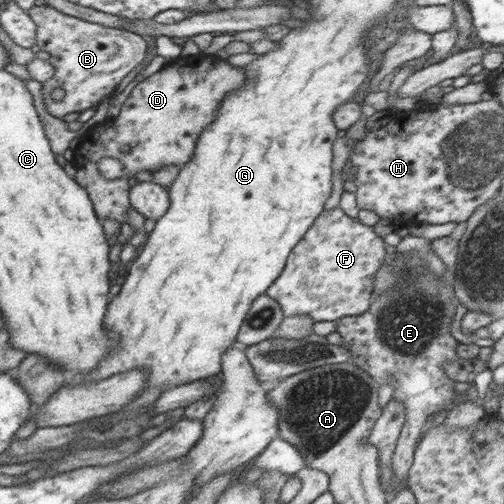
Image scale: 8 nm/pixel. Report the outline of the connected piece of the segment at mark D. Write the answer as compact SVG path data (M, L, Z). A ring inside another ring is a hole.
M177 58L171 63L165 64L159 72L146 78L132 90L130 96L124 104L121 105L119 115L116 118L106 119L105 123L94 125L88 130L86 136L79 140L72 163L79 170L76 172L76 182L86 189L88 197L95 201L96 212L99 213L100 220L112 218L120 223L127 222L128 211L131 209L129 201L129 190L131 186L128 181L135 178L136 173L142 171L160 171L164 167L172 165L181 167L192 161L192 155L195 154L198 140L201 132L208 126L211 126L217 118L220 101L228 97L230 93L238 91L244 87L246 76L244 70L236 66L230 66L226 62L214 62L214 64L196 64L196 60L183 60ZM122 146L128 146L129 152L124 152ZM102 158L114 158L120 160L124 166L125 174L122 178L108 180L102 177L98 171L98 160Z

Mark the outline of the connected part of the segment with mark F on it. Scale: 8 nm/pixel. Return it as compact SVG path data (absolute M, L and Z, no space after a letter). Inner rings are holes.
M339 206L324 209L265 293L282 307L283 316L309 316L316 323L358 316L371 306L375 274L386 255L386 244L373 227L347 216Z

